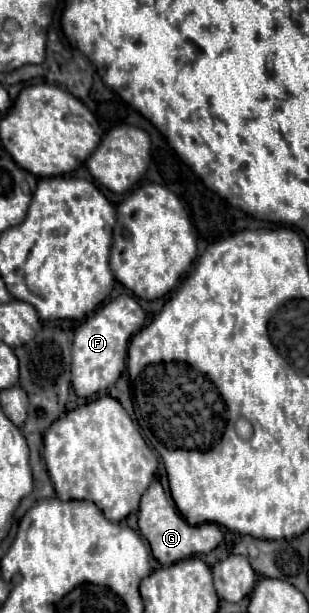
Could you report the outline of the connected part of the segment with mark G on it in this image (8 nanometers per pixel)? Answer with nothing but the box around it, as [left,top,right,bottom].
[139,480,223,566]

